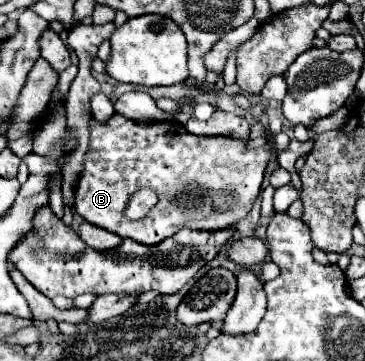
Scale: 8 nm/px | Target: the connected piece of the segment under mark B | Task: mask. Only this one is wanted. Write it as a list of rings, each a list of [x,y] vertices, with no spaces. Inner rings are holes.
[[[114,113],[106,123],[98,123],[94,117],[88,121],[90,147],[84,153],[84,169],[74,187],[74,211],[88,223],[108,229],[120,237],[134,239],[144,245],[156,245],[174,235],[182,227],[216,231],[238,225],[252,209],[264,179],[264,171],[272,157],[272,145],[264,143],[258,149],[248,149],[248,139],[234,139],[224,135],[192,135],[178,127],[176,121],[134,121],[120,113]],[[140,189],[152,189],[158,195],[154,209],[142,219],[128,219],[126,205],[130,195]]]

